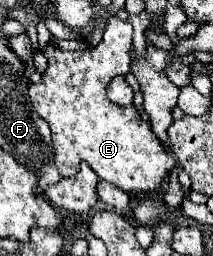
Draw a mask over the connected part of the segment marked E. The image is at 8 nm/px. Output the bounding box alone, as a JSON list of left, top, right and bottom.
[30,18,176,192]

